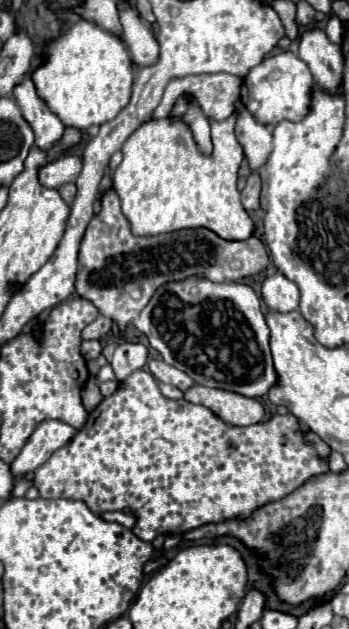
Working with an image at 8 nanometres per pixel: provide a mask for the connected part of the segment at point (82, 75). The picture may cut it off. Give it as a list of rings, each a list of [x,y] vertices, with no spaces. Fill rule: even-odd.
[[[80,20],[74,26],[66,28],[60,36],[52,38],[44,46],[44,58],[46,62],[32,74],[32,80],[36,84],[36,90],[40,98],[48,104],[48,108],[58,114],[64,126],[74,126],[80,130],[86,130],[88,126],[104,124],[108,120],[114,120],[122,108],[128,106],[128,100],[132,96],[132,84],[134,84],[134,64],[130,58],[130,52],[120,36],[100,28],[94,22]]]

